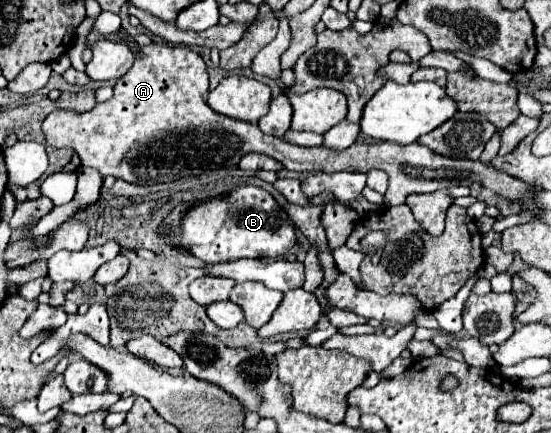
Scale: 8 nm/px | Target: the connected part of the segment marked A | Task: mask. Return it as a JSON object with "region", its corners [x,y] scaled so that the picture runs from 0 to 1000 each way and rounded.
{"region":[[[272,102],[258,111],[258,129],[243,139],[243,152],[229,166],[225,180],[218,180],[207,199],[207,222],[192,236],[174,240],[160,259],[138,259],[138,254],[102,254],[91,259],[76,286],[76,305],[83,314],[83,328],[94,342],[131,342],[142,351],[149,365],[152,383],[163,388],[145,388],[142,393],[142,439],[138,453],[127,471],[105,476],[94,490],[87,490],[69,522],[58,536],[47,538],[45,550],[65,550],[76,540],[87,540],[91,531],[105,527],[116,508],[123,508],[142,476],[156,476],[171,462],[181,457],[181,434],[185,434],[185,406],[207,406],[221,411],[236,425],[290,425],[290,420],[312,420],[334,406],[359,406],[374,402],[388,388],[403,383],[428,383],[443,356],[468,351],[501,365],[515,388],[523,393],[541,393],[541,397],[668,397],[675,388],[690,388],[708,406],[708,439],[704,439],[704,462],[697,462],[701,476],[719,476],[733,471],[733,462],[748,443],[788,443],[788,439],[806,439],[813,430],[853,430],[857,420],[875,420],[882,434],[897,439],[904,453],[922,457],[922,462],[944,462],[951,471],[966,471],[962,448],[966,434],[951,425],[947,416],[936,416],[922,406],[918,397],[900,397],[893,383],[878,383],[871,370],[824,370],[799,360],[784,351],[780,342],[748,328],[748,333],[639,333],[628,346],[595,346],[584,337],[574,342],[548,342],[526,328],[515,328],[512,319],[475,309],[465,286],[436,282],[425,273],[410,273],[396,259],[388,259],[377,236],[377,166],[370,139],[341,115],[338,106],[298,106],[298,102]]]}

